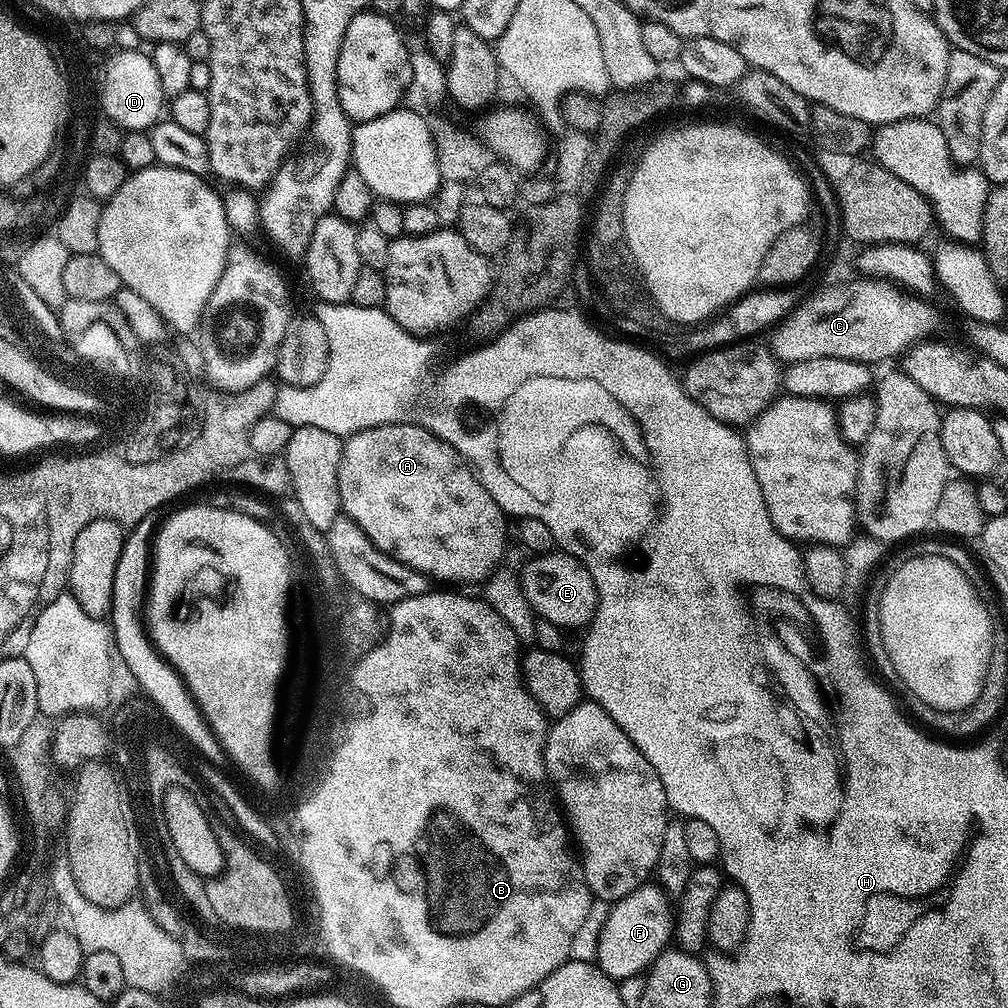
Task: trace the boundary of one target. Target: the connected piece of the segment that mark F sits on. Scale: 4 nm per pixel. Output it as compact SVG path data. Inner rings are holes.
M645 882L638 885L630 894L626 894L626 898L615 901L609 907L606 926L602 926L602 934L598 938L594 963L611 980L623 982L631 976L647 973L673 940L673 903L658 883Z

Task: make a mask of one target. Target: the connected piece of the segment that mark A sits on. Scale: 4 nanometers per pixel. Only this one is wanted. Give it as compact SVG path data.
M383 424L382 426L367 428L347 437L343 441L340 461L338 462L338 494L340 495L343 515L351 518L366 534L366 538L370 538L370 542L374 542L374 546L378 546L378 550L382 550L387 556L394 557L398 562L402 562L414 570L423 572L433 581L479 580L479 582L484 582L497 568L501 567L503 560L500 559L504 556L504 543L507 542L508 536L510 540L510 524L503 510L498 506L498 502L494 502L494 498L490 498L490 494L486 494L486 486L482 486L482 482L476 477L475 471L464 457L458 455L454 446L442 442L442 438L430 434L430 430L426 430L422 426Z

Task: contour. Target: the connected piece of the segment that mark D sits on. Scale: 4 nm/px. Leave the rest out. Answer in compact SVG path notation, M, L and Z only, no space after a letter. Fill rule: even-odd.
M116 50L107 57L107 60L108 65L104 68L104 76L102 75L106 113L112 113L113 122L121 130L143 132L151 129L152 125L161 119L166 108L162 82L158 82L158 74L154 70L151 55L144 50L135 52Z

